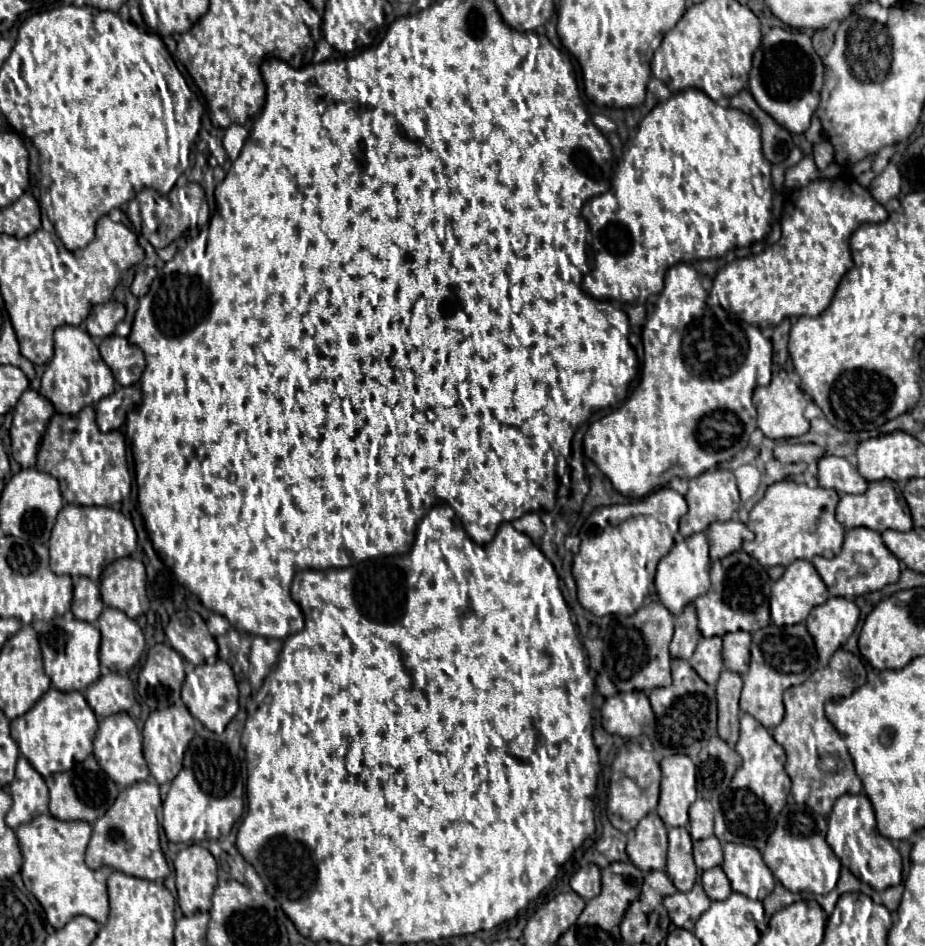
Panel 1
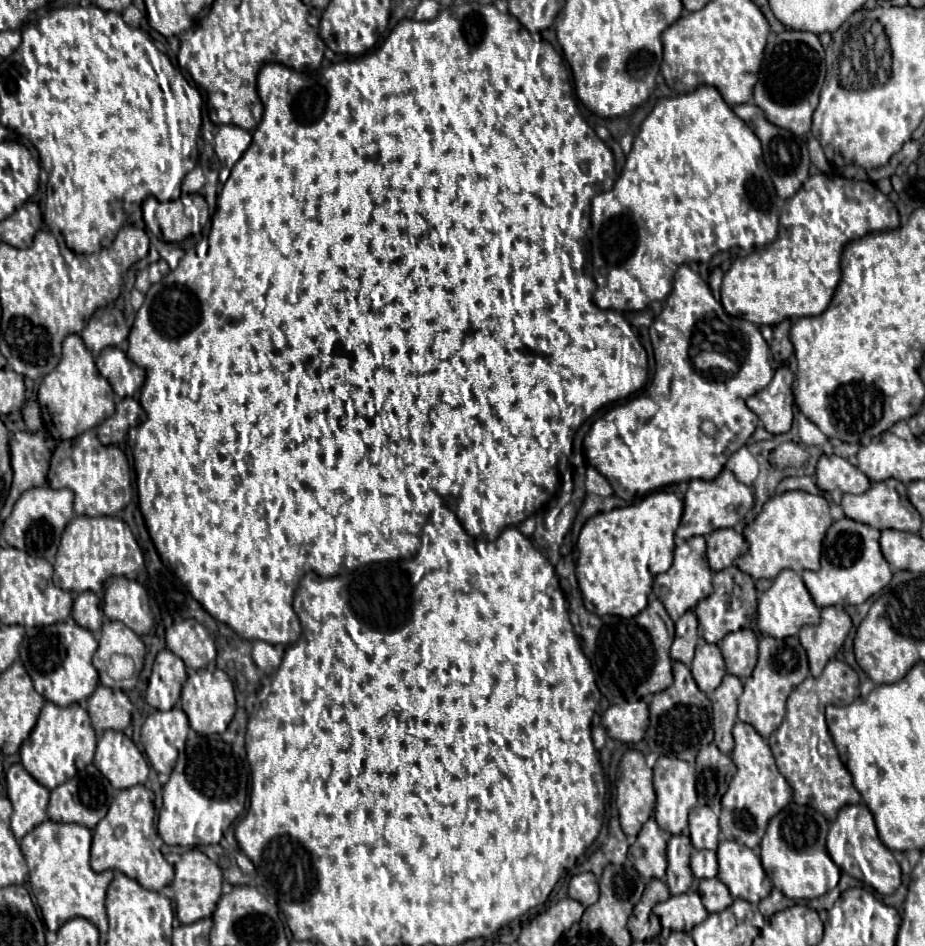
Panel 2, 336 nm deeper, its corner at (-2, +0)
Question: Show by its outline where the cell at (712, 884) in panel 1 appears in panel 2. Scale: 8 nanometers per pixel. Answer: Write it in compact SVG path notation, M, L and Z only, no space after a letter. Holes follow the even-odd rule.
M717 877L715 879L701 879L699 895L701 895L703 905L709 913L721 913L733 901L729 889Z

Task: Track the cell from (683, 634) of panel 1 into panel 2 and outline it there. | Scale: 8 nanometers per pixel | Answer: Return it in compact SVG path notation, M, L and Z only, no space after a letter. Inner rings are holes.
M687 611L677 623L675 623L675 641L671 645L671 659L681 661L687 667L693 661L693 651L697 645L698 637L698 620L695 613Z

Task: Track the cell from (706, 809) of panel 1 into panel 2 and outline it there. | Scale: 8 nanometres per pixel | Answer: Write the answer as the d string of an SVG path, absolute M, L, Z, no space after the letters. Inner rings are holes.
M695 807L689 813L689 829L691 829L691 843L695 849L717 849L719 841L719 817L707 807Z

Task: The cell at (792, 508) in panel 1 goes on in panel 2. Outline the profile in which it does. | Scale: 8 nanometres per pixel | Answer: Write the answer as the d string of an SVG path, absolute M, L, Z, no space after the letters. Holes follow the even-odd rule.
M787 491L771 497L753 523L743 529L743 537L749 543L749 551L733 561L733 565L757 579L775 579L783 569L819 569L819 555L825 531L833 523L829 513L829 501L823 495L811 495L805 491Z

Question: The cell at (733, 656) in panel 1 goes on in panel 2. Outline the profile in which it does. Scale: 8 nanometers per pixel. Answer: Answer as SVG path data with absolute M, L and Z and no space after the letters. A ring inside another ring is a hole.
M751 629L729 633L721 641L721 653L725 657L727 673L737 677L749 677L757 661L757 637Z

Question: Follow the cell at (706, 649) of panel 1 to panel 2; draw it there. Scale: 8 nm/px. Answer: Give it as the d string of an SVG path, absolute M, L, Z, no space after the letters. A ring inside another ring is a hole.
M701 641L695 647L695 659L691 665L691 673L699 689L703 689L703 693L715 691L721 685L721 679L725 675L725 663L723 663L723 655L719 647L707 641Z

